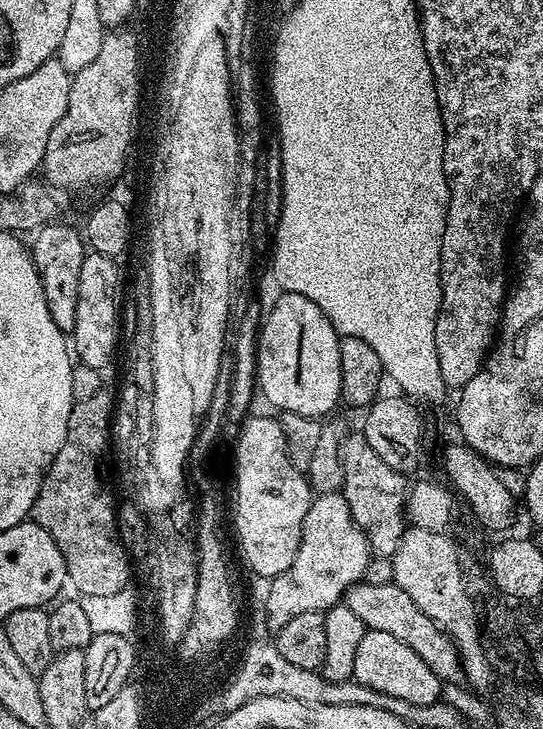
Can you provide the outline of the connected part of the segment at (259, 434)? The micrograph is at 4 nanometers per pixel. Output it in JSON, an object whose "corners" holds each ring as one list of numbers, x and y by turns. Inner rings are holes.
{"corners":[[250,417,236,440,236,536,240,539,240,552,245,562,258,575,265,578,277,576,286,570,286,566,290,566,290,562,294,562,294,554,298,554,302,538,302,522,313,499,314,493,308,484,307,475,290,462,279,419]]}

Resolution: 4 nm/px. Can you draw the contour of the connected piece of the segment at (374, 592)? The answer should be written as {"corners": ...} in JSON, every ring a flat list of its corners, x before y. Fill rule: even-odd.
{"corners":[[357,582,344,593,342,603,353,614,358,614,358,618,362,618,365,629,386,630,394,634,394,638,406,642,406,646,410,646,410,650,414,650,414,654,418,654,418,658,422,658,422,662,426,662,426,666,430,666,430,670,434,670,442,682,448,683,449,680,456,684,465,679,464,666,455,642,433,620,426,618,426,614,414,606,414,598,410,598,410,594,406,594,406,590,402,590,396,583]]}

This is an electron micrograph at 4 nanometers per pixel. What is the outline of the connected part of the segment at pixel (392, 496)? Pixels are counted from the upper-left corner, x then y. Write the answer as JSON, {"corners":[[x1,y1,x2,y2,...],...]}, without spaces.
{"corners":[[360,430,348,434,341,442,340,458,344,468,342,491,354,522,363,529,375,555,391,558,406,531,406,497,410,488,407,483,404,485,405,473,390,470,390,466,374,454,370,442,366,442]]}

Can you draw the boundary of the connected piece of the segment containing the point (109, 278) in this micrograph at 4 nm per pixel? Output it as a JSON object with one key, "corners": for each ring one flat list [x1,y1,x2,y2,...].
{"corners":[[89,251,82,262,78,277,78,314,74,318,74,330,70,344,79,363,91,368,107,369,116,352,116,343,122,330,116,324,116,292,118,290,118,269,112,268,109,260,100,260,100,253]]}

